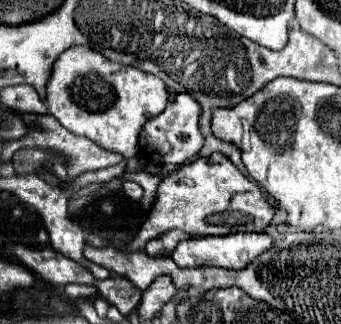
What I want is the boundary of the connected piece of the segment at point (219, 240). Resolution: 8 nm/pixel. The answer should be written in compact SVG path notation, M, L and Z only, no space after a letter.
M227 234L227 236L191 236L187 240L181 240L171 258L179 266L221 266L221 268L231 268L239 270L245 268L249 262L253 262L259 254L269 250L273 246L273 238L267 234Z

